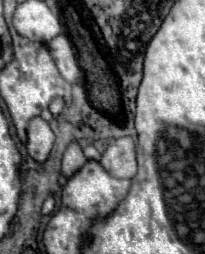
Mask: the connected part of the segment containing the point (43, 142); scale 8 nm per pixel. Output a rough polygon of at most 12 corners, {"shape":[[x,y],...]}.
{"shape":[[40,116],[28,122],[30,156],[44,162],[52,150],[54,134]]}

